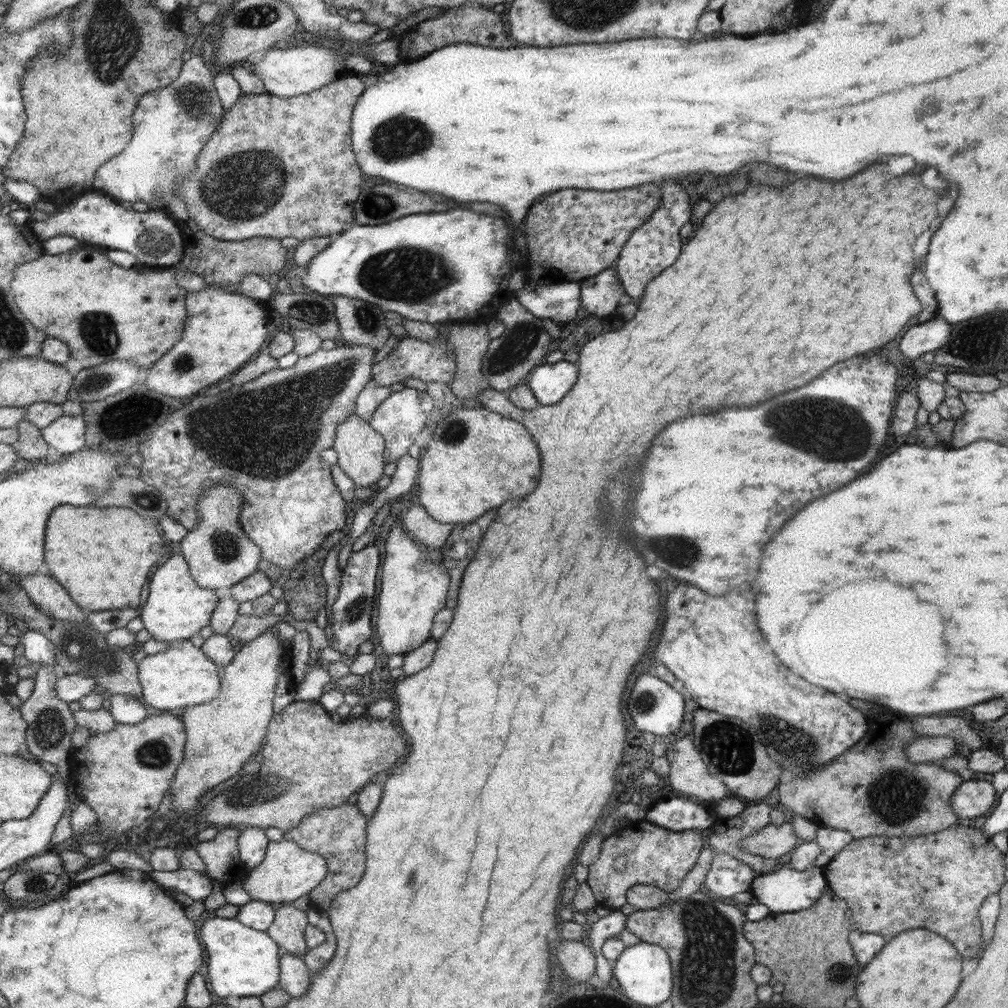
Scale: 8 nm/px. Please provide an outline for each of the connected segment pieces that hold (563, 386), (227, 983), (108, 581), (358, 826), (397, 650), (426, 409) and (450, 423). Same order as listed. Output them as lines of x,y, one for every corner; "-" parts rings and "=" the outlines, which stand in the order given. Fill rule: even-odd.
565,360
553,364
544,361
533,369
525,383
531,387
539,404
550,406
562,401
578,378
578,364
=
214,917
202,921
200,939
208,951
206,975
213,994
227,996
259,997
279,986
280,946
267,932
244,926
238,918
=
94,505
60,506
50,518
47,544
48,562
45,570
48,571
48,564
50,564
52,574
56,574
56,578
60,578
60,582
64,582
68,590
72,590
72,596
76,598
76,602
80,602
80,606
84,606
86,610
92,610
92,613
100,612
100,610
138,608
140,592
144,584
148,582
150,568
158,562
160,556
168,552
162,536
158,534
154,526
146,524
146,520
142,520
136,512
132,512
130,507
118,506
104,508
104,510
=
344,803
336,808
320,808
312,812
303,822
284,833
283,838
298,843
308,851
323,855
330,866
327,877
309,893
310,902
315,908
328,911
336,896
354,888
367,870
367,816
364,816
357,804
=
398,522
390,526
389,536
385,540
384,566
381,568
382,585
380,595
377,597
376,632
380,639
379,650
388,657
412,653
428,641
434,616
445,607
444,602
447,602
446,592
448,592
448,582
451,582
451,576
448,576
449,572
443,562
440,564
432,562
429,554
426,552
422,554
418,546
412,546
414,542
406,538
404,533
406,532
400,530
-
418,560
424,562
420,570
414,568
=
406,387
392,394
380,404
370,420
374,427
386,439
386,459
388,462
398,462
400,457
408,454
408,449
416,442
420,430
426,426
426,420
434,408
434,400
426,391
=
484,407
454,409
437,424
427,445
426,451
419,458
419,504
439,523
472,523
488,510
512,498
524,498
536,488
540,478
540,464
543,459
540,458
539,446
534,442
534,437
528,434
522,422
503,417

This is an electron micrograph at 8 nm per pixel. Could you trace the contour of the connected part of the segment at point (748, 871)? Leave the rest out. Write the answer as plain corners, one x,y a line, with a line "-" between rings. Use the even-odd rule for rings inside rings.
714,853
712,865
708,867
704,891
722,898
732,898
738,892
750,891
757,877
756,871
726,853

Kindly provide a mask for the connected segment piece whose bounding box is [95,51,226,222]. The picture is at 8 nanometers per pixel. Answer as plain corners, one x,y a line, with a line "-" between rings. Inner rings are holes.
198,51
187,60
174,82
140,98
140,108
134,112
132,143
100,168
95,185
98,190
119,202
133,204
151,204
162,193
164,212
174,220
189,221
188,210
176,194
175,182
193,174
196,156
220,128
226,112
213,83
212,69
209,56

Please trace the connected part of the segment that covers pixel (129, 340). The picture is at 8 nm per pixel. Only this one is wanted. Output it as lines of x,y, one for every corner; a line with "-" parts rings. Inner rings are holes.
90,244
64,254
44,253
39,259
33,258
28,266
17,270
13,290
28,320
50,337
67,342
84,369
112,360
128,360
148,370
180,341
180,336
184,333
184,322
188,318
186,290
177,283
174,268
152,268
136,264
128,269
110,260
104,249

